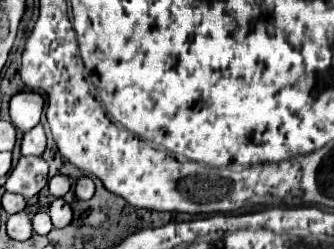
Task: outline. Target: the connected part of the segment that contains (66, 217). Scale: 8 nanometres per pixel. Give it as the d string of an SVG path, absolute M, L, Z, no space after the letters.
M56 199L50 209L48 209L50 217L52 217L52 225L54 227L66 227L72 221L72 209L64 199Z

